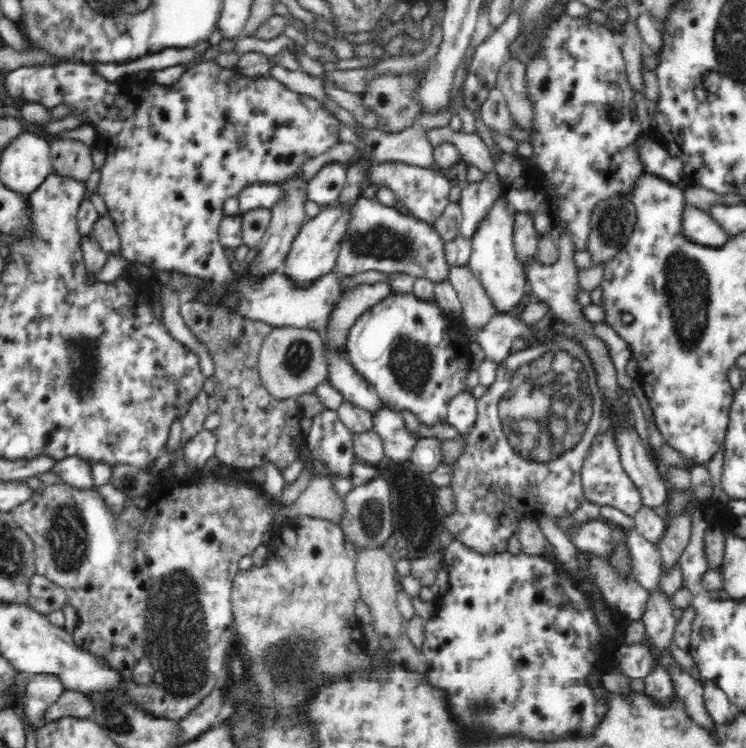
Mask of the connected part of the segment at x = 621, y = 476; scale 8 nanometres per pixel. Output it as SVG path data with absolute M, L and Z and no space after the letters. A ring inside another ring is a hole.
M608 430L597 436L591 444L588 456L583 463L581 470L582 489L584 489L584 500L596 503L600 506L614 506L634 518L639 508L644 506L643 497L637 485L627 472L623 469L623 462L618 450L618 430L616 434L616 444L614 444L614 434Z

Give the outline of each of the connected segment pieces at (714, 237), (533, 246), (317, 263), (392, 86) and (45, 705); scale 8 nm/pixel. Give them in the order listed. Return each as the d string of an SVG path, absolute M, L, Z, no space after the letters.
M685 204L682 212L682 233L688 240L704 246L719 247L728 242L728 233L707 211Z
M515 212L513 240L515 243L515 255L522 267L529 259L534 260L537 252L540 234L534 226L530 213Z
M326 205L326 210L322 210L311 219L308 218L292 241L291 249L283 262L284 272L288 273L296 283L314 281L317 277L332 272L342 250L342 240L348 232L349 224L352 224L352 208L348 214L348 206L328 208Z
M434 62L424 63L415 71L409 73L396 74L392 72L382 73L380 76L373 78L366 84L366 90L361 92L361 104L368 110L373 110L379 120L379 129L385 133L399 133L405 128L412 126L415 119L420 115L420 105L414 99L414 90L422 82L422 76L426 68Z
M34 674L22 698L23 724L29 724L35 731L45 725L46 710L60 698L64 691L62 681L55 674Z

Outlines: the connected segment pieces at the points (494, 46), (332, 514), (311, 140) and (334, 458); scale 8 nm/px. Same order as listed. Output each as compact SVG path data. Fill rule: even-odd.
M512 12L495 33L476 48L462 91L468 110L478 111L496 86L498 71L511 54L509 47L516 40L516 34L517 16Z
M315 476L306 489L290 505L284 505L275 516L275 524L280 524L286 517L312 516L313 519L326 518L329 522L344 522L346 508L342 510L342 498L334 494L334 484L330 476Z
M208 59L191 66L172 84L163 85L150 81L144 88L138 86L138 84L130 84L129 86L126 81L110 83L106 79L101 78L101 76L95 76L91 63L77 60L62 60L61 63L57 64L22 66L10 71L10 74L6 73L6 88L8 88L10 96L22 94L22 98L38 102L38 107L45 106L45 108L52 109L54 106L66 104L72 113L83 114L86 117L87 124L93 125L97 130L98 136L108 140L106 160L101 168L97 193L102 196L107 206L107 216L116 225L117 234L120 235L120 244L122 244L120 246L122 254L129 262L131 260L142 262L142 266L151 264L157 269L178 269L180 272L190 273L191 276L206 279L208 281L208 290L202 292L204 299L206 295L214 297L224 291L233 272L230 267L230 260L224 253L225 248L219 241L218 225L220 224L221 217L225 216L223 213L224 202L230 198L238 197L244 188L251 186L251 184L256 184L256 182L258 184L276 183L294 176L294 174L302 170L301 166L306 160L330 150L336 143L342 141L342 136L340 136L341 122L320 101L312 98L310 95L294 92L284 83L270 76L247 77L238 73L234 68L223 68L214 59Z
M324 409L312 418L306 447L316 465L324 466L344 478L352 477L355 457L354 435L342 424L336 411Z

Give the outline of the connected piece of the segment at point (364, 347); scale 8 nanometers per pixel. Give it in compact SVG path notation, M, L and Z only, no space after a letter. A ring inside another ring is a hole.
M394 291L384 298L384 300L372 305L372 308L369 308L366 310L366 312L363 312L363 314L356 319L356 322L354 322L348 332L346 351L347 355L350 357L351 363L356 369L356 372L360 373L360 376L363 376L364 380L372 385L374 391L377 393L377 396L381 399L381 403L384 407L392 409L396 412L408 410L416 415L421 423L430 427L438 423L446 422L450 400L455 398L458 393L469 390L468 386L466 385L466 375L471 370L470 351L464 336L456 325L452 325L450 322L448 322L448 320L446 320L446 316L444 316L444 312L441 311L440 307L438 307L436 304L436 300L424 301L419 299L413 292L404 293L403 291Z

